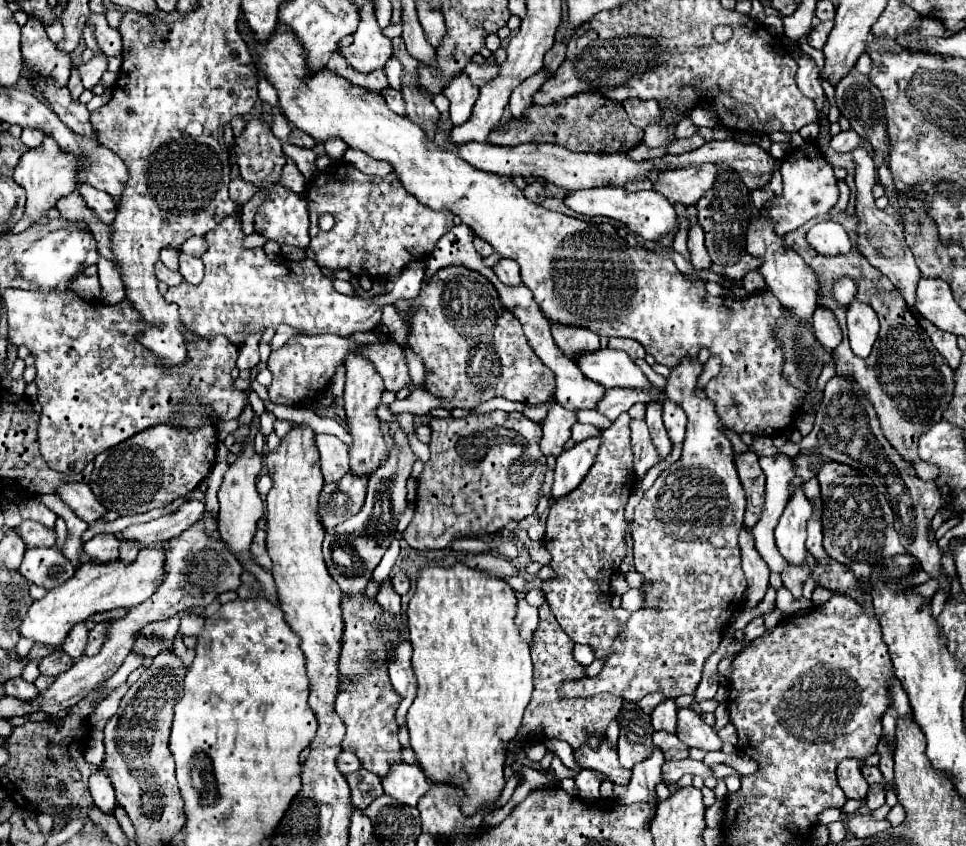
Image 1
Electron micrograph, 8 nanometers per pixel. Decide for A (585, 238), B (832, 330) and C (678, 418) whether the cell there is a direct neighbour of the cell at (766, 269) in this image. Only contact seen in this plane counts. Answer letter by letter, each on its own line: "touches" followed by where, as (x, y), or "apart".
A: touches (777, 299)
B: touches (813, 314)
C: apart

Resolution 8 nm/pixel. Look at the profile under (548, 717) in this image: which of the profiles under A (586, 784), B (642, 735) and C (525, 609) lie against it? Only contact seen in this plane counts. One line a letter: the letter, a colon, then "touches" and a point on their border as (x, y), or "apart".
A: apart
B: touches (619, 710)
C: touches (537, 626)

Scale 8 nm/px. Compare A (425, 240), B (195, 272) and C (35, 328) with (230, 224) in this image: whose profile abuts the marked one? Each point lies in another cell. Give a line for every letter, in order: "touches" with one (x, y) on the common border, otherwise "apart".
A: touches (404, 268)
B: touches (202, 277)
C: touches (212, 338)

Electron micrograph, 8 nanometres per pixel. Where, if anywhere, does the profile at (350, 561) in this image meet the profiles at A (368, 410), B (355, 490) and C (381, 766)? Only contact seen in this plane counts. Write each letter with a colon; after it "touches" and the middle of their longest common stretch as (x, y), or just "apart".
A: touches (380, 465)
B: touches (353, 514)
C: touches (352, 594)

